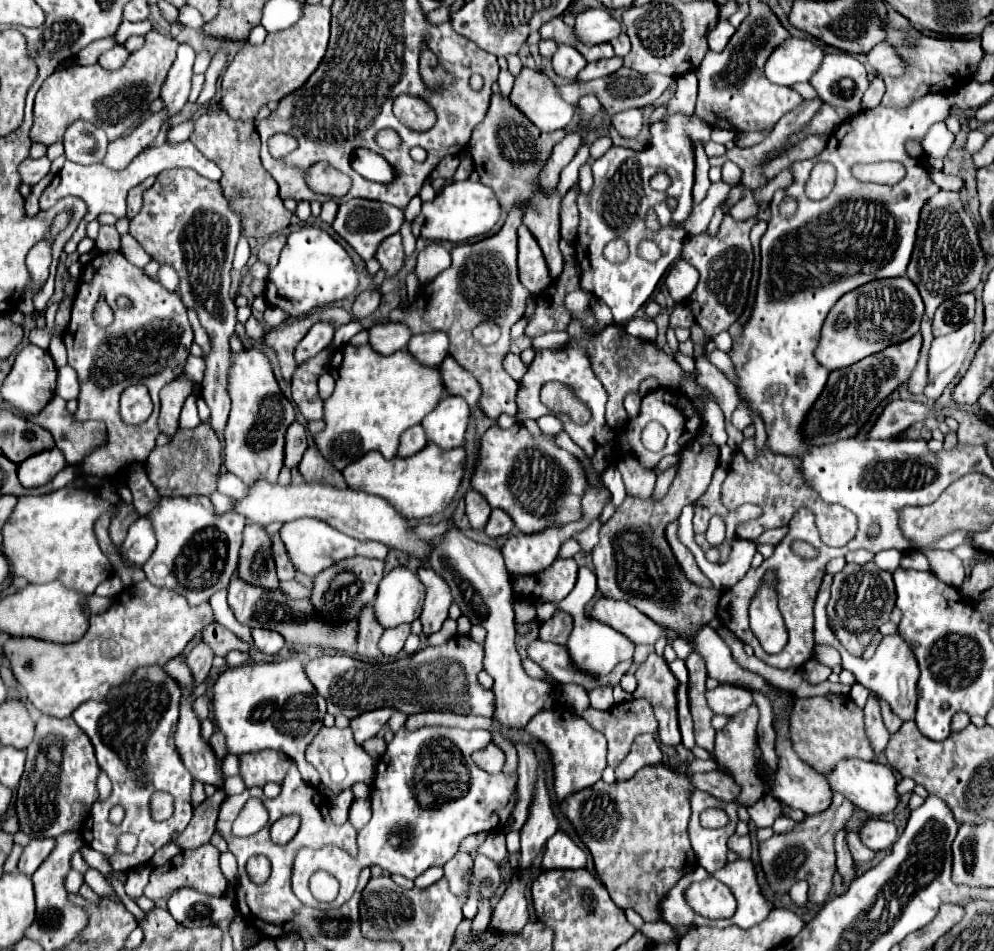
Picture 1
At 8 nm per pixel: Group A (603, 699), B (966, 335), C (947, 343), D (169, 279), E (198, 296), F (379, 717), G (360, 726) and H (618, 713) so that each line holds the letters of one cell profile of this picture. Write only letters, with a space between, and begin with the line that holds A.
A
B C
D
E
F G
H

